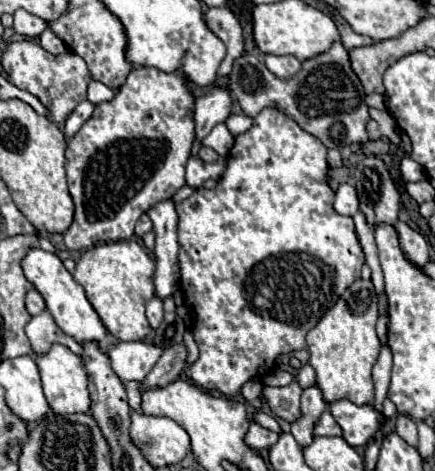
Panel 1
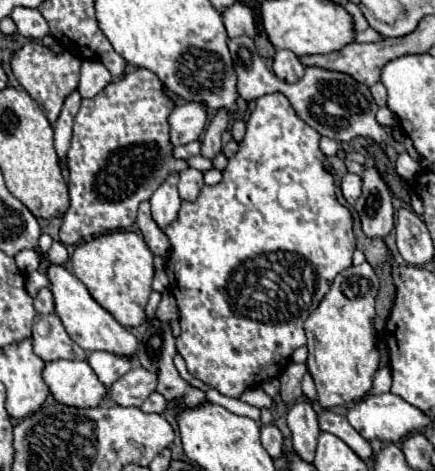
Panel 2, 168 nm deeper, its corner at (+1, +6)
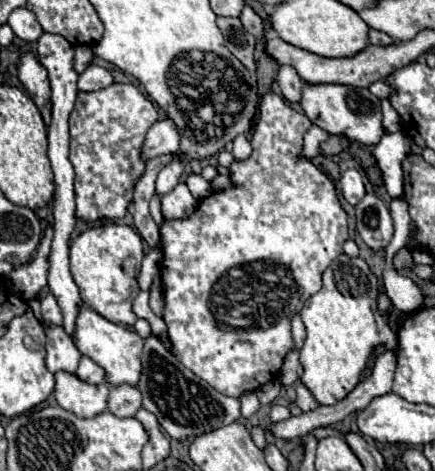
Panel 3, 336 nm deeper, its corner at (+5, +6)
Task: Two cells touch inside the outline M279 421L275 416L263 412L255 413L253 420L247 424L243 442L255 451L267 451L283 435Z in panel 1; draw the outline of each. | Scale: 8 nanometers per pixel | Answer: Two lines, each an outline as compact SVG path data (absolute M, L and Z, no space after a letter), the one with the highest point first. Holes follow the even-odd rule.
M259 411L258 413L255 413L253 421L262 425L262 427L278 434L278 436L283 435L283 430L280 428L281 426L279 425L279 421L277 418L275 418L275 416L273 416L273 414L268 415Z
M251 420L250 423L247 424L243 442L246 442L247 447L255 451L267 451L278 439L278 434Z

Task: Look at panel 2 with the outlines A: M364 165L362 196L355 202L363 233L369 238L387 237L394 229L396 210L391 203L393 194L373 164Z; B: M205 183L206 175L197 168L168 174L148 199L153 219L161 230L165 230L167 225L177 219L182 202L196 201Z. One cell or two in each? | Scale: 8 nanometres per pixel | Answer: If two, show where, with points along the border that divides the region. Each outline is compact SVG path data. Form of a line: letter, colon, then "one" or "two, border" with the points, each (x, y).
A: one
B: two, border (179, 173), (176, 187), (178, 196), (182, 201)

